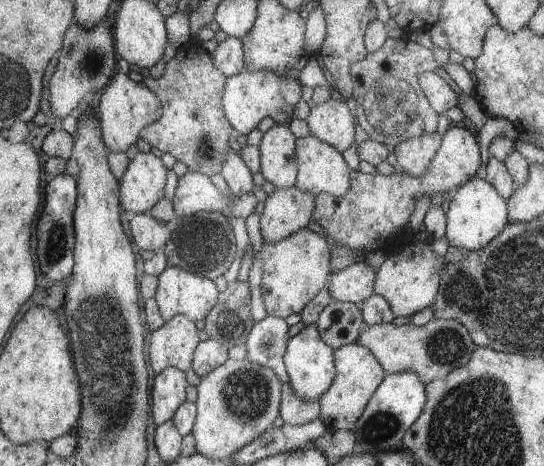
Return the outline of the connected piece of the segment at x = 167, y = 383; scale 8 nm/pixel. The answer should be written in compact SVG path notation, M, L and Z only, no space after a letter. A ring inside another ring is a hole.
M166 368L152 380L151 408L156 425L171 420L186 399L186 377L178 368Z

